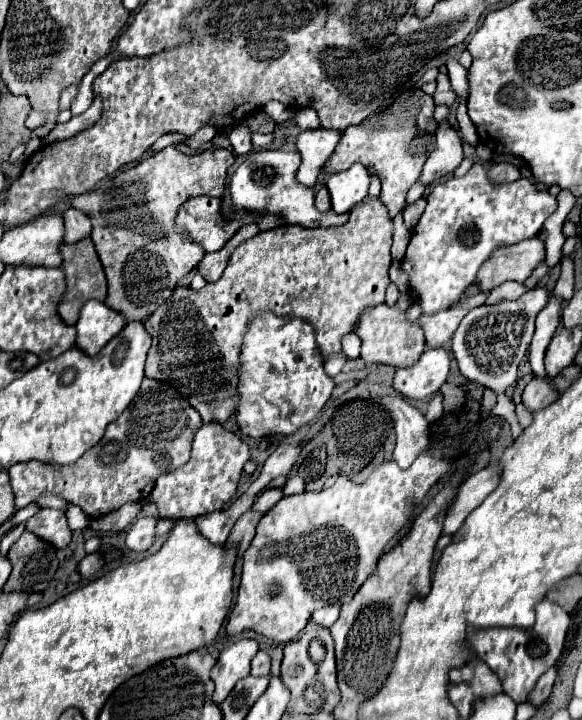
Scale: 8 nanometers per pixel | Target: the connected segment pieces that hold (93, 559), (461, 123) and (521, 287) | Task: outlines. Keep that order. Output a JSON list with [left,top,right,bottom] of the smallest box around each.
[[79,552,103,578],[456,103,479,146],[487,282,527,304]]

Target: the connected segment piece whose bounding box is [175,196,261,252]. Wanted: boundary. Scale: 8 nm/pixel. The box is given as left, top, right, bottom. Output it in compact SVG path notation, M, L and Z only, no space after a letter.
M197 196L185 200L181 210L177 210L177 230L183 236L189 236L195 244L201 244L205 252L215 252L223 248L225 242L249 222L257 222L261 214L247 212L241 220L223 222L219 216L219 198L211 196Z

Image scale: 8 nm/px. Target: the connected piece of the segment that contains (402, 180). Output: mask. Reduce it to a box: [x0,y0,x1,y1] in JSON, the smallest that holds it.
[325,90,437,218]

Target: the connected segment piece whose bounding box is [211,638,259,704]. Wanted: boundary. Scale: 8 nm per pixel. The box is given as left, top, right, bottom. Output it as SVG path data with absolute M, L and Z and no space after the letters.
M241 638L235 644L221 650L217 664L211 670L211 680L215 682L213 702L221 704L225 696L233 690L235 682L249 676L251 658L257 654L259 644L251 638Z

